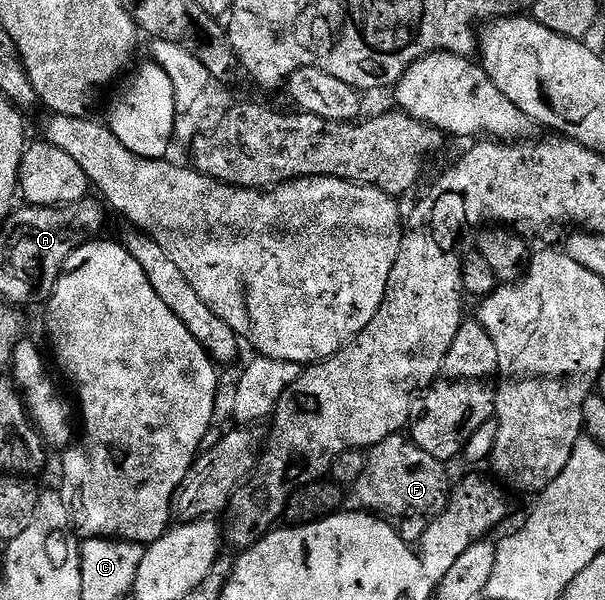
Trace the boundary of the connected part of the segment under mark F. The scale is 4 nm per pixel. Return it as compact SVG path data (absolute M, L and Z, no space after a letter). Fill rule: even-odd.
M408 435L389 436L383 442L368 449L365 469L355 485L357 496L361 499L360 507L386 521L396 522L400 525L400 534L406 542L420 541L430 524L449 505L451 483L449 484L449 476L445 473L445 468L446 465L442 461L431 458L431 454L427 454L419 445L413 443Z

